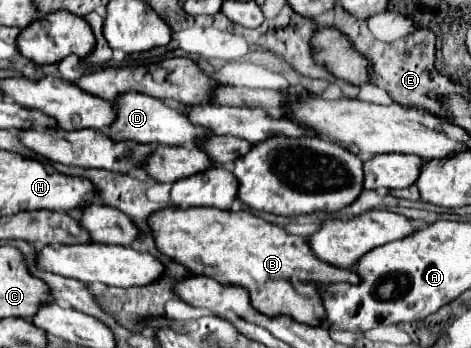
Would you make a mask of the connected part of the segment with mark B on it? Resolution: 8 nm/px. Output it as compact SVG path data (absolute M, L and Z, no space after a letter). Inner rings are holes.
M165 207L147 217L147 227L153 233L155 247L171 257L173 261L187 267L191 273L205 273L217 277L221 283L233 283L249 289L251 305L257 307L257 311L265 315L281 315L287 313L299 323L307 325L325 325L321 295L315 289L315 285L309 285L311 281L349 281L359 283L359 277L351 269L333 267L325 261L319 261L313 251L307 245L305 237L289 235L275 223L267 223L261 217L247 213L247 211L225 211L225 209L209 209L209 207L193 207L193 209L181 209L181 207Z

